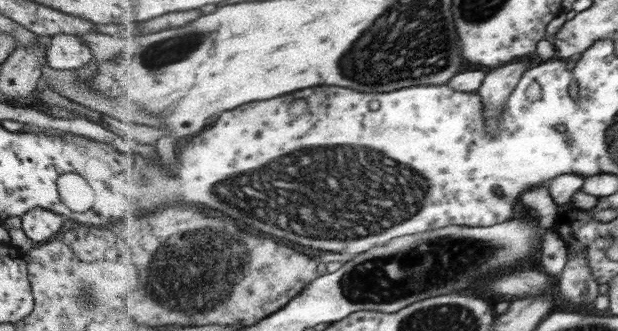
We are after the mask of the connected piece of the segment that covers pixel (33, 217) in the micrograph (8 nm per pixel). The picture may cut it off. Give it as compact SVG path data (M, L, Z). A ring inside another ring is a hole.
M35 207L35 209L21 215L21 219L21 230L34 243L40 243L40 241L54 237L62 229L66 218L53 211Z

